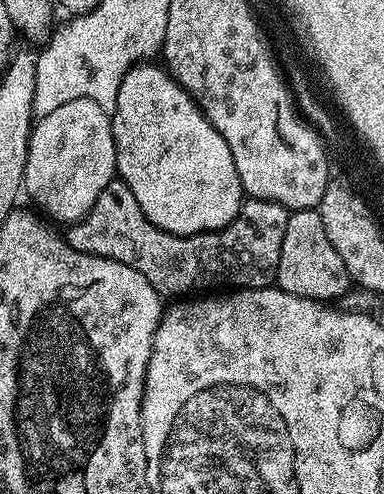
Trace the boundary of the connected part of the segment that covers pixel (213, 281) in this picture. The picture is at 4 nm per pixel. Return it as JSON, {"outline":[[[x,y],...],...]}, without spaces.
{"outline":[[[114,180],[99,192],[99,200],[78,222],[72,223],[65,234],[64,241],[73,250],[84,254],[94,254],[110,258],[116,262],[135,268],[157,289],[158,294],[169,300],[182,296],[193,296],[198,292],[213,292],[218,288],[248,288],[254,290],[270,285],[277,277],[279,251],[283,248],[283,232],[287,232],[290,210],[283,204],[263,198],[246,197],[241,203],[241,211],[221,230],[206,234],[172,234],[147,220],[139,200],[131,196],[131,188],[120,180]]]}

